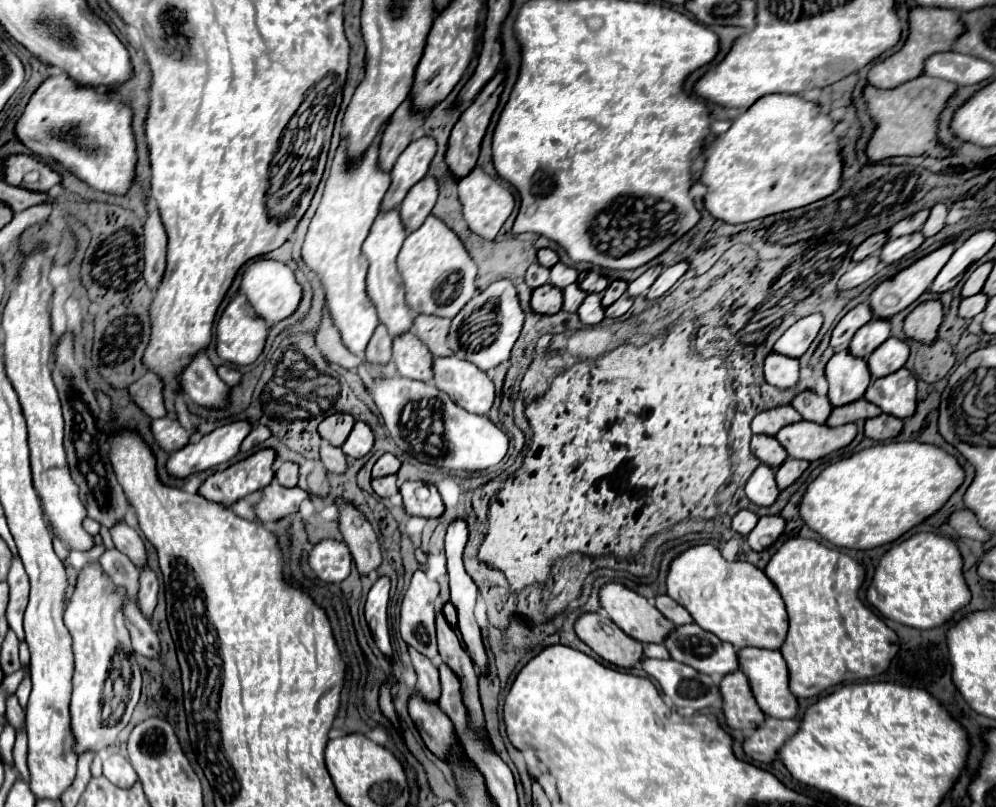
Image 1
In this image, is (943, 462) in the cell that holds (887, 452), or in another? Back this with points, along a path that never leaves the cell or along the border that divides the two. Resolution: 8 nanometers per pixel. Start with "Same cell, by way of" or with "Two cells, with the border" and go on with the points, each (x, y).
Same cell, by way of (915, 461)

